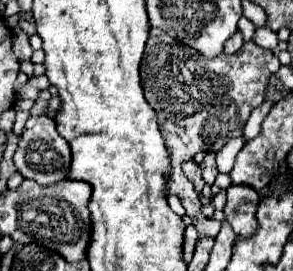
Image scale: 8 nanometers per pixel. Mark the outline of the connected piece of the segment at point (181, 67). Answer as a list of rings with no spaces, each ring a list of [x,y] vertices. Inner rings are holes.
[[[150,29],[146,51],[140,63],[140,75],[142,75],[142,87],[146,93],[146,101],[152,105],[152,109],[158,115],[158,123],[160,123],[160,129],[164,131],[164,141],[166,141],[166,149],[170,155],[172,171],[166,181],[166,193],[176,193],[180,197],[182,207],[186,209],[186,215],[190,215],[194,227],[198,229],[200,239],[216,237],[220,231],[220,223],[214,219],[206,219],[202,215],[202,211],[198,209],[200,207],[198,193],[194,191],[193,184],[186,178],[180,167],[184,161],[190,161],[196,153],[208,151],[208,149],[222,149],[230,139],[242,135],[242,129],[248,121],[250,111],[264,101],[264,89],[268,85],[268,77],[274,71],[276,71],[276,59],[260,57],[260,53],[220,55],[220,59],[214,59],[208,65],[208,59],[204,59],[204,55],[192,51],[190,47],[184,47],[182,43],[176,43],[176,39],[172,39],[160,29]]]

